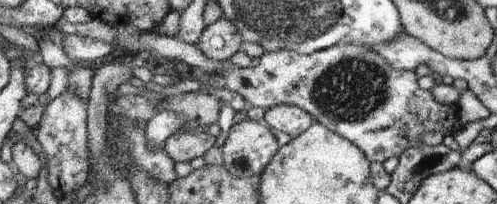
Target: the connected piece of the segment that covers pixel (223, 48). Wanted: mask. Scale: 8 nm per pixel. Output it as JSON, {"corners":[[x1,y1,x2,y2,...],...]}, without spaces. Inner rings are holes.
{"corners":[[221,17,214,24,204,28,196,46,206,57,223,62,230,60,230,57,240,49,243,41,237,27]]}

